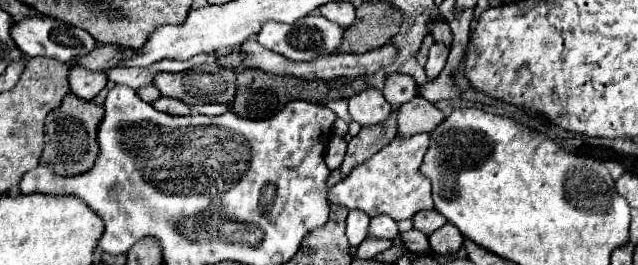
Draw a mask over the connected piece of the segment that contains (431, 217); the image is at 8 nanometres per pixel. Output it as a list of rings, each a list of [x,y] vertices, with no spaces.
[[[423,210],[423,212],[413,216],[413,226],[417,230],[421,230],[423,234],[427,234],[427,236],[431,232],[435,232],[437,228],[441,228],[445,222],[447,222],[447,218],[441,216],[437,210]]]

